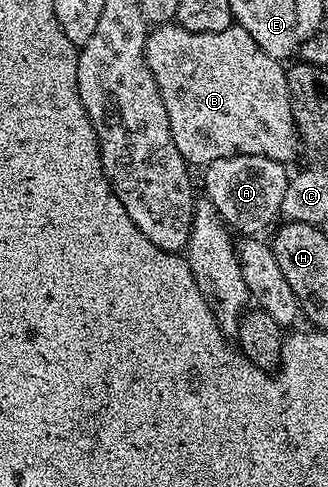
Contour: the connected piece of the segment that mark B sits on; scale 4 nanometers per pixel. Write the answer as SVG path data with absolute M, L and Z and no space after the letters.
M176 22L159 24L149 29L146 61L148 70L152 70L152 78L156 78L156 86L162 91L172 142L187 165L205 166L214 159L237 154L263 155L285 165L300 152L298 129L294 127L286 85L286 68L261 52L244 29L231 26L212 34L200 34L184 30Z

